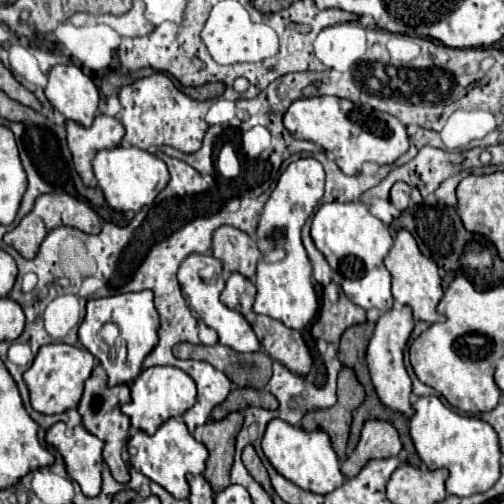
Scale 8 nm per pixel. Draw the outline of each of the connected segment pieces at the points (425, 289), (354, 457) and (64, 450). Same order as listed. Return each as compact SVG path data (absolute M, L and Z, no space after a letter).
M401 229L395 237L395 243L391 247L391 251L385 257L385 267L391 273L391 293L393 299L401 305L409 305L413 309L413 317L425 323L435 323L439 319L437 315L437 303L443 297L443 289L441 289L441 279L437 273L437 265L425 257L415 239L409 235L409 231Z
M367 421L359 445L349 455L345 463L341 463L341 473L345 477L355 477L359 471L373 459L389 459L399 455L401 441L395 427L387 421Z
M55 423L47 435L45 441L53 445L65 459L67 473L73 481L79 483L81 491L87 497L95 497L101 491L101 449L103 443L85 431L81 425L73 431L67 431L65 423Z

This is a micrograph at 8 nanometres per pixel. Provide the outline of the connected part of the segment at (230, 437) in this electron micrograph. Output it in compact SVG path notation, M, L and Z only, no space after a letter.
M229 413L221 421L209 421L203 427L197 427L193 437L203 443L209 451L207 469L203 477L209 481L213 491L223 491L231 485L229 471L233 465L233 453L235 453L235 437L243 427L243 415L241 413Z

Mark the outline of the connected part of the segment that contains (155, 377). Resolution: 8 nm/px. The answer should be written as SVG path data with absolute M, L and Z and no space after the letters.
M151 367L135 379L131 385L131 403L123 405L121 411L131 419L133 429L153 435L161 423L171 417L181 417L189 407L193 407L195 393L195 383L189 375L185 375L185 371L177 367Z

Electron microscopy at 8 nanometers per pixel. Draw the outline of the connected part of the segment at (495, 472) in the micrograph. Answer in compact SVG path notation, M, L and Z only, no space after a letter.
M419 397L413 403L415 415L409 421L409 435L421 461L433 471L445 467L449 471L447 493L467 497L473 493L489 491L499 479L499 439L493 427L477 417L459 415L445 407L439 397Z

